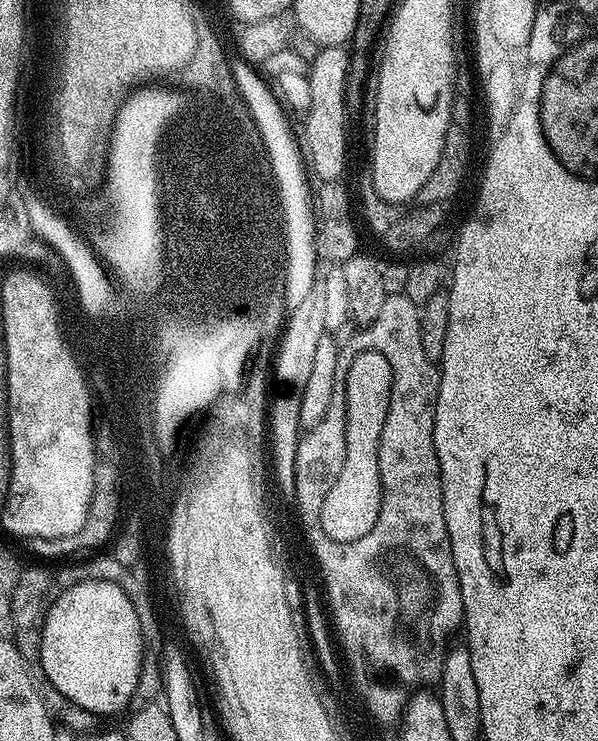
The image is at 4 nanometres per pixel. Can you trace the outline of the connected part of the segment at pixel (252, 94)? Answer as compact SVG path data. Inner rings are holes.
M235 59L233 68L236 69L237 80L240 81L239 88L243 89L244 96L248 98L245 100L245 105L249 114L257 128L261 130L261 140L266 142L269 160L278 177L279 189L284 188L281 214L287 217L287 244L290 245L289 251L292 251L292 265L286 271L285 302L289 309L297 308L302 306L302 302L306 302L306 298L318 284L316 218L312 210L313 193L310 191L310 176L306 171L306 160L302 155L298 140L298 145L296 145L296 140L292 137L292 128L288 125L289 117L286 115L286 109L278 99L277 93L270 87L269 81L253 65L244 67L240 60Z

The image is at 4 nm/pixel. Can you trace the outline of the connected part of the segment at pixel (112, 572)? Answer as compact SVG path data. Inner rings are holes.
M116 558L110 560L96 560L93 564L72 564L69 568L28 568L19 573L15 591L12 593L12 614L10 623L12 623L11 635L14 637L14 643L18 646L18 654L28 664L28 673L30 682L42 698L42 706L46 706L48 715L53 721L60 722L63 718L63 708L66 710L73 707L70 698L62 694L46 678L46 674L40 665L40 643L42 642L41 630L44 628L44 619L50 610L50 606L66 590L82 582L83 580L115 580L117 583L125 583L128 578L127 571L119 564ZM16 635L16 636L15 636Z

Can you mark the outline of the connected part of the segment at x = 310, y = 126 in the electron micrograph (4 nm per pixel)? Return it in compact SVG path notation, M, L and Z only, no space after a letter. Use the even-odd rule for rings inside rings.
M324 46L313 62L308 66L310 78L310 110L303 117L304 140L306 145L306 160L310 165L311 175L315 178L321 176L345 175L342 168L344 157L344 108L342 107L342 90L344 72L348 69L349 49L344 46Z

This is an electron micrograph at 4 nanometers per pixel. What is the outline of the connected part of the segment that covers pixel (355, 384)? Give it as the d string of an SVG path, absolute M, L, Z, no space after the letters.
M372 352L340 354L338 371L334 374L334 398L330 406L340 410L328 410L326 418L338 418L342 424L344 444L348 444L346 464L340 464L340 478L330 492L322 513L322 530L336 540L349 540L342 525L336 524L340 516L356 516L357 525L374 526L378 522L378 510L386 504L384 484L384 436L390 422L392 406L396 400L396 368L390 358Z

